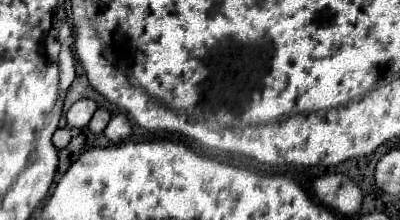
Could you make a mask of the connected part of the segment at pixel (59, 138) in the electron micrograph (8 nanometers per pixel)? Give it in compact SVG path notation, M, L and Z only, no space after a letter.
M64 127L64 129L58 129L52 137L52 143L56 149L64 149L68 143L70 143L70 129Z

